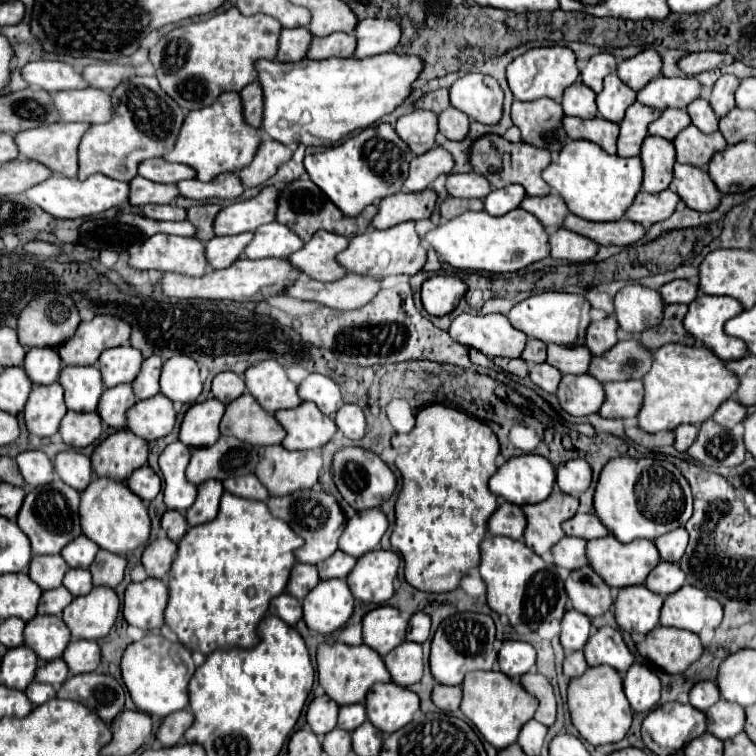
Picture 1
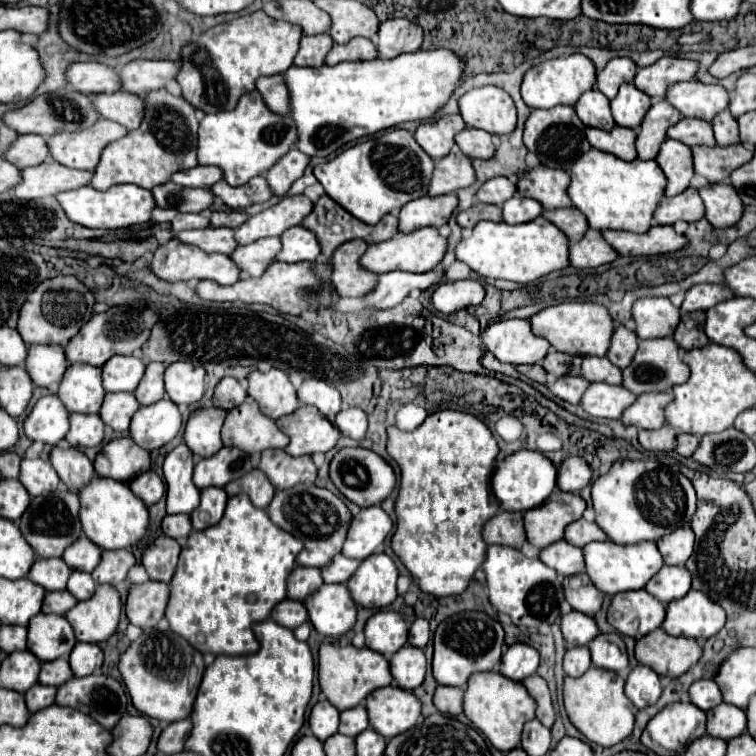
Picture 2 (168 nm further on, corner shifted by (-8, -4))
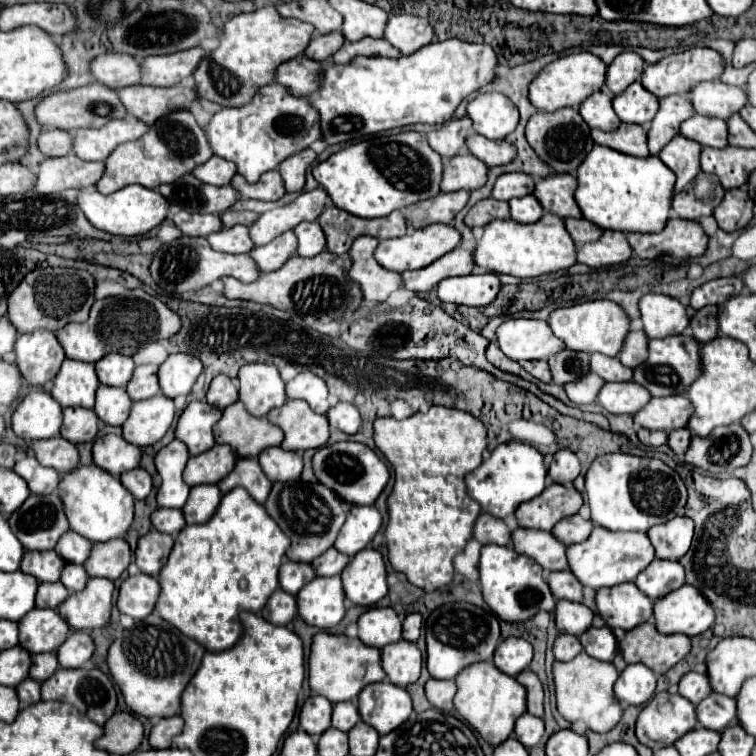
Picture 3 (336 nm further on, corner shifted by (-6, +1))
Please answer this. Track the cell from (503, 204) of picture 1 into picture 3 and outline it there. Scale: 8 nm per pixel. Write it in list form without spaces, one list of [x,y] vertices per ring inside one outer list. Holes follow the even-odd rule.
[[[521,196],[521,198],[511,198],[509,200],[511,208],[511,218],[521,222],[521,224],[531,224],[543,216],[543,208],[537,202],[535,196]]]

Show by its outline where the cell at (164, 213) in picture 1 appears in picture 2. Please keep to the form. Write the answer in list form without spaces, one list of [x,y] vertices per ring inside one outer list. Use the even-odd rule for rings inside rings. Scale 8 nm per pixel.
[[[179,213],[173,219],[171,229],[175,233],[179,233],[179,231],[187,231],[187,229],[205,229],[209,225],[211,225],[209,219],[205,215],[201,215],[201,213]]]

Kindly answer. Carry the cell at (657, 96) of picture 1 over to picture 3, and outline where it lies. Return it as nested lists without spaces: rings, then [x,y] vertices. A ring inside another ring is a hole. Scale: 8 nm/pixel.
[[[719,80],[695,84],[689,90],[689,98],[697,114],[707,118],[723,118],[723,120],[739,112],[747,102],[745,92],[741,88],[723,84]]]

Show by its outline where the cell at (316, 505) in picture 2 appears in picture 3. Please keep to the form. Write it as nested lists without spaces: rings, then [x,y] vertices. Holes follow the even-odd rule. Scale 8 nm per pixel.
[[[275,482],[265,502],[265,510],[289,536],[291,548],[287,550],[287,558],[293,562],[313,562],[315,558],[319,558],[335,544],[335,538],[345,524],[345,510],[339,496],[321,482]]]

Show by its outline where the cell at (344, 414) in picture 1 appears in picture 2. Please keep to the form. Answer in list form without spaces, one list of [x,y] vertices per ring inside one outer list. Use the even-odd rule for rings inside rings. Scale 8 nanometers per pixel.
[[[347,407],[337,413],[335,425],[341,431],[341,435],[361,441],[367,431],[367,415],[365,415],[365,411],[361,411],[357,407]]]

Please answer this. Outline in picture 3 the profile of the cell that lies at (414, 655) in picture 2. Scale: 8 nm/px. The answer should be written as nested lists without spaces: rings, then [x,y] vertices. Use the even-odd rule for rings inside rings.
[[[407,640],[393,642],[391,646],[385,646],[381,650],[381,660],[383,660],[385,674],[395,686],[405,688],[417,682],[421,664],[423,664],[423,656],[417,644],[407,642]]]

